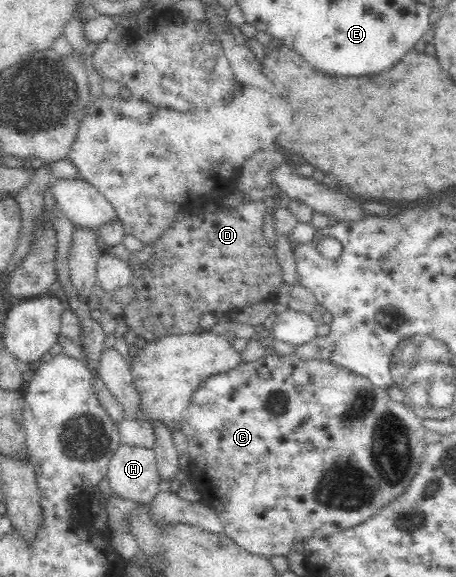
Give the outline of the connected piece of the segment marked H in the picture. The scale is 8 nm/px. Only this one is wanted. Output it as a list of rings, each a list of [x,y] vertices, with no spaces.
[[[121,444],[110,459],[106,479],[116,496],[150,505],[160,484],[155,451]]]

